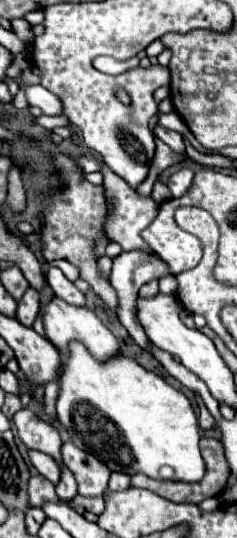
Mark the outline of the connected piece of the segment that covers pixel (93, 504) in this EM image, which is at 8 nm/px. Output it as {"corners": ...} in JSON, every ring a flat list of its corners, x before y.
{"corners":[[105,494,103,496,99,496,99,498,75,498,73,502,71,502,71,506,75,508,75,506,83,506,83,508,87,508,89,512,93,512,93,514,103,514,103,510,105,510]]}

